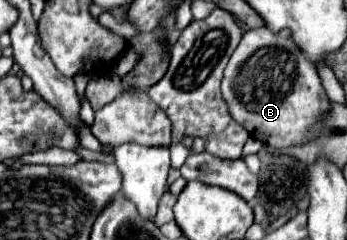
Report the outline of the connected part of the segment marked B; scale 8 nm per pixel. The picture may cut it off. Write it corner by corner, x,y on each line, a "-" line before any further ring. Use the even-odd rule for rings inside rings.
267,27
245,31
239,47
227,63
221,89
231,117
243,125
251,137
271,147
305,143
307,129
321,115
321,109
329,107
329,99
315,65
307,61
287,29
279,33
273,33

